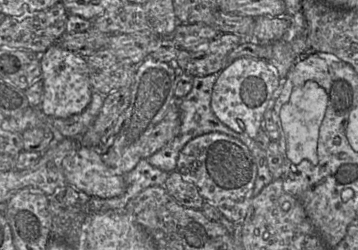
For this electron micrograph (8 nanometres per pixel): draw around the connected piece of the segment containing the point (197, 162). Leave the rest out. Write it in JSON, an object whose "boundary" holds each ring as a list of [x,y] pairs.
{"boundary":[[[216,132],[195,137],[180,151],[176,171],[194,184],[204,202],[215,206],[223,217],[233,224],[243,222],[253,198],[257,171],[250,151],[241,141]]]}

